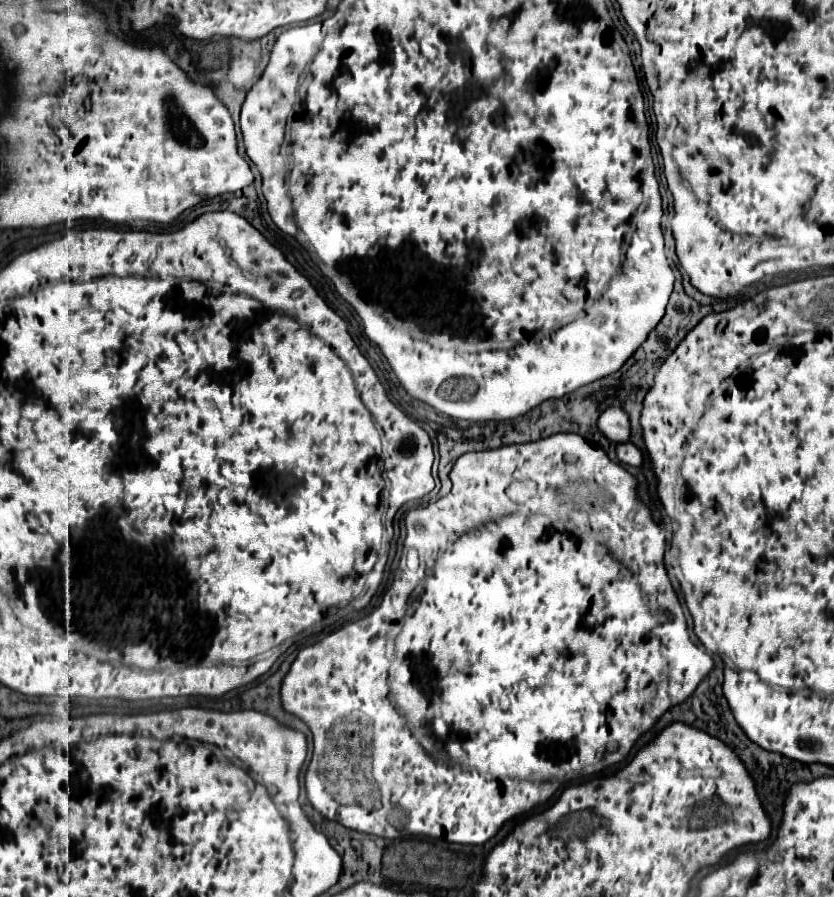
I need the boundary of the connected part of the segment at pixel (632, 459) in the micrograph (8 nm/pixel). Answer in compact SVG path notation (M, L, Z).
M632 442L616 444L616 456L618 456L620 462L630 464L630 466L640 466L642 464L642 452Z

